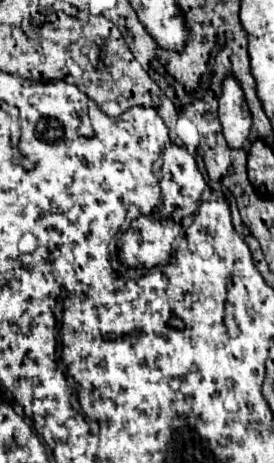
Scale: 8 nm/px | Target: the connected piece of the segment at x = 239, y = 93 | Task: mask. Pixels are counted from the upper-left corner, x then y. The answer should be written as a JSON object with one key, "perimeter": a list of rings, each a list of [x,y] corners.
{"perimeter":[[[228,75],[222,81],[222,95],[218,99],[218,117],[228,145],[244,147],[250,133],[252,117],[244,99],[244,91],[240,89],[240,81],[234,75]]]}

